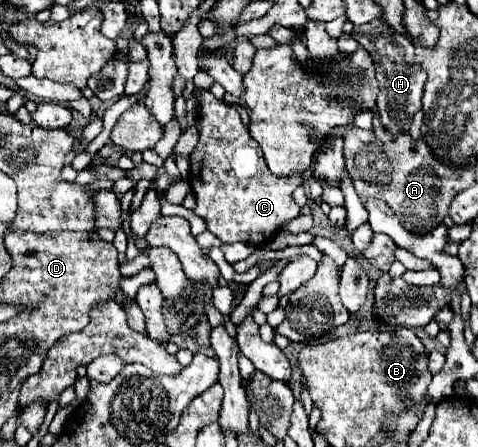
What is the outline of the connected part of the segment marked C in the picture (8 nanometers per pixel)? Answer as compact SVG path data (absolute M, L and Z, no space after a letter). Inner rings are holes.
M194 89L192 97L198 101L198 129L200 139L190 153L190 187L196 197L194 213L206 221L206 229L224 243L268 243L278 227L298 217L300 207L292 199L292 191L302 185L302 175L288 177L272 175L260 155L260 147L248 135L236 109L218 101L210 91Z

